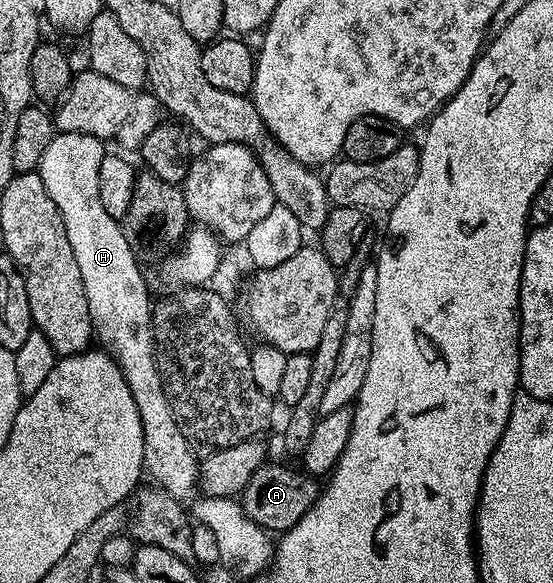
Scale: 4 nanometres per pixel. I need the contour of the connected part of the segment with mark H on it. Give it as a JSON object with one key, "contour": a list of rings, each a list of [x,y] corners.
{"contour":[[[61,132],[52,137],[50,146],[46,146],[46,154],[42,154],[38,171],[46,186],[46,194],[54,198],[54,206],[58,206],[58,214],[62,214],[66,238],[70,238],[70,250],[74,250],[78,270],[82,270],[82,286],[86,290],[86,302],[90,306],[90,318],[95,335],[105,344],[101,345],[122,370],[130,386],[130,394],[134,394],[134,402],[138,402],[147,475],[152,475],[156,479],[155,483],[165,488],[174,499],[188,502],[188,499],[198,492],[198,456],[192,453],[193,445],[176,420],[174,410],[166,398],[162,378],[158,374],[156,339],[152,333],[154,300],[153,297],[148,297],[148,284],[144,281],[144,272],[140,269],[139,262],[136,261],[137,249],[133,248],[126,238],[121,221],[110,218],[110,214],[106,214],[106,206],[102,206],[102,198],[98,198],[98,170],[102,167],[102,158],[105,155],[105,141],[81,132]]]}

